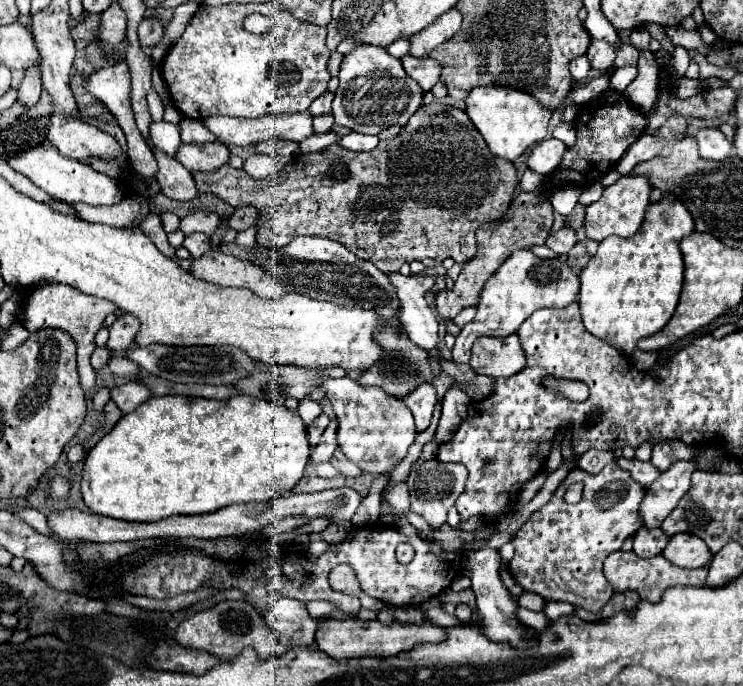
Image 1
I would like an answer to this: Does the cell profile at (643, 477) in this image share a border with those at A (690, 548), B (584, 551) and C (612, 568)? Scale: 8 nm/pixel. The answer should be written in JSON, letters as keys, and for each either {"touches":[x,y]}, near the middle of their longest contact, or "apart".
{"A":"apart","B":{"touches":[629,474]},"C":"apart"}

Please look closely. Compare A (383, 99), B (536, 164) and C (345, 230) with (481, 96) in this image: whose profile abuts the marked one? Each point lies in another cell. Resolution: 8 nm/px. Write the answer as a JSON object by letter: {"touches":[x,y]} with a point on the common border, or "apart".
{"A":"apart","B":{"touches":[537,143]},"C":{"touches":[484,138]}}

